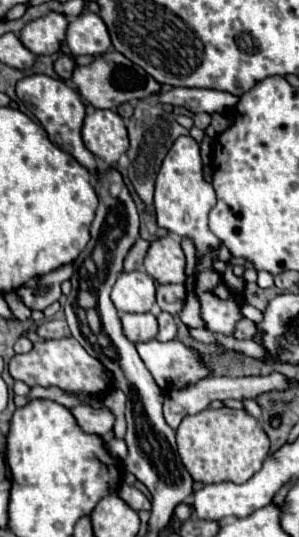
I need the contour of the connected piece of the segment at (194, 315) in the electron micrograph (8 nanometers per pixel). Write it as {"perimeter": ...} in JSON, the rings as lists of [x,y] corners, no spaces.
{"perimeter":[[[187,296],[181,320],[183,320],[183,324],[193,326],[193,328],[205,328],[200,316],[199,301],[195,300],[195,296]]]}

